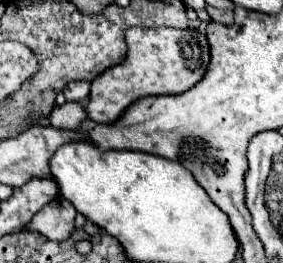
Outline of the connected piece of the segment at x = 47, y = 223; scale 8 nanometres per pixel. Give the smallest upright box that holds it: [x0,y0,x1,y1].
[29,198,73,240]

